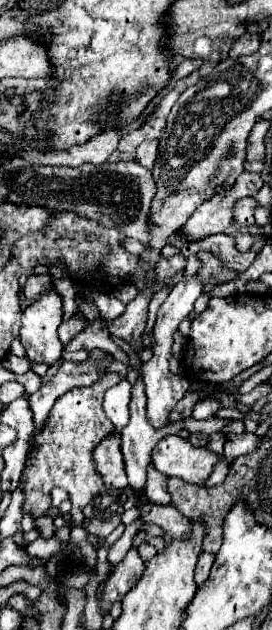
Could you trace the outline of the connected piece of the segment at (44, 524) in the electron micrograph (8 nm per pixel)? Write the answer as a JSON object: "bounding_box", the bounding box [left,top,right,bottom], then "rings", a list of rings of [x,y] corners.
{"bounding_box":[35,516,55,538],"rings":[[[41,516],[41,518],[35,522],[35,526],[41,530],[41,536],[43,536],[43,538],[51,538],[51,536],[55,534],[55,530],[53,530],[53,518],[51,518],[51,516]]]}

